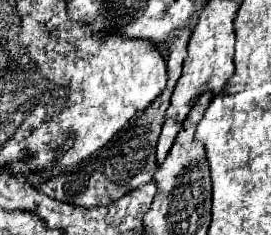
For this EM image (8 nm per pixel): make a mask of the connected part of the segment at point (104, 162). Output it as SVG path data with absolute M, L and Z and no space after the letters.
M184 27L172 37L172 43L168 47L168 63L166 63L168 65L168 85L162 91L162 95L154 103L150 103L150 107L146 107L146 111L140 111L140 115L136 115L128 123L128 127L108 147L94 153L90 159L86 159L86 163L80 163L76 169L66 171L62 175L56 175L54 179L40 183L36 187L38 191L50 195L52 199L66 201L72 205L102 207L106 203L112 203L120 195L130 193L134 189L134 181L138 181L138 185L142 185L142 183L150 181L148 177L154 177L154 171L158 169L156 143L158 143L160 131L162 131L166 109L170 105L170 95L172 95L172 91L180 79L180 73L182 73L182 63L186 59L186 47L188 47L190 35L192 35L192 29Z

